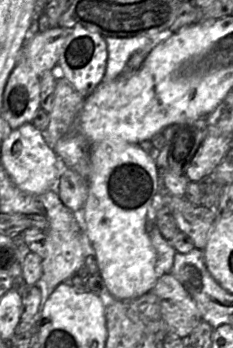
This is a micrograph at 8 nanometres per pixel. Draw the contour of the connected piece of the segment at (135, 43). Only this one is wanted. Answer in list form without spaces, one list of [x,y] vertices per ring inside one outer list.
[[[169,29],[154,34],[135,37],[104,36],[108,58],[103,82],[111,82],[121,76],[127,62],[134,53],[146,53],[146,56],[159,43],[167,39],[172,32]]]

